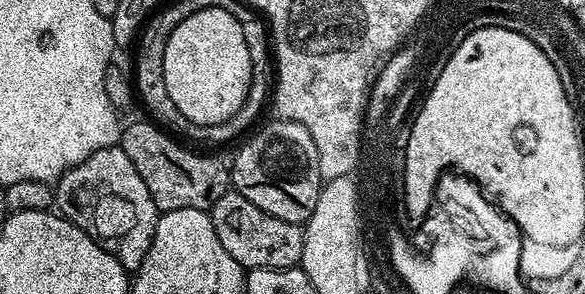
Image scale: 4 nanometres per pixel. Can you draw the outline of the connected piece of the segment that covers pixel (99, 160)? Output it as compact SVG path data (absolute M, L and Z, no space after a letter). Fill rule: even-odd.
M119 145L107 146L98 152L94 152L86 160L82 160L82 164L77 166L69 166L65 170L64 175L59 178L54 186L54 206L63 217L69 218L78 228L82 228L82 232L89 234L93 240L100 245L106 252L110 252L110 256L114 256L114 260L118 260L118 264L122 264L124 269L129 272L134 272L142 264L142 260L146 256L146 252L150 248L150 244L154 240L154 228L156 227L156 220L158 211L154 200L150 196L150 188L146 188L146 183L142 181L142 176L138 176L138 168L134 168L134 164L130 164L130 156L126 156L126 152L120 150Z

